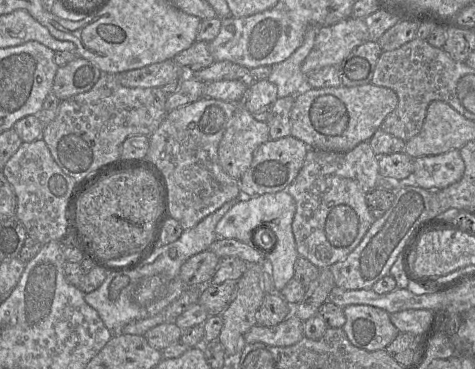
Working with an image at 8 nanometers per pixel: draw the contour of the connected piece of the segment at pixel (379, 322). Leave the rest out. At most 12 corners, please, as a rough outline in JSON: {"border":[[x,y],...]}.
{"border":[[370,305],[343,308],[349,341],[385,349],[400,333],[390,314]]}

